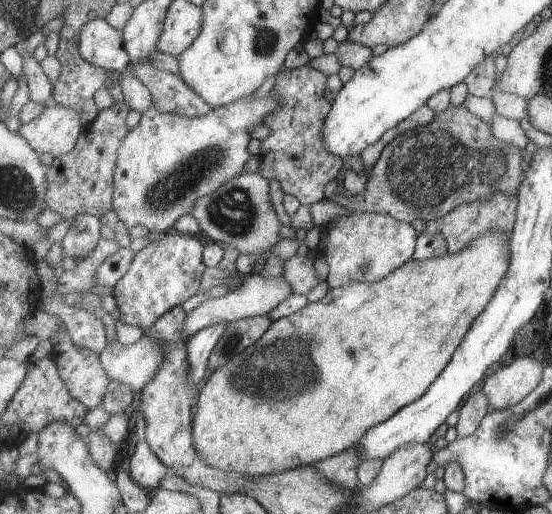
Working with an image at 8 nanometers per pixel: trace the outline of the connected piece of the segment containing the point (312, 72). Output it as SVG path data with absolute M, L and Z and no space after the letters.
M309 66L284 69L279 73L275 79L275 85L270 91L273 99L279 99L279 109L265 117L263 123L271 129L271 133L260 141L262 151L258 173L265 179L269 179L270 182L271 179L277 179L281 183L281 189L285 194L290 194L302 205L309 205L310 207L325 200L327 183L338 177L344 169L343 165L345 165L344 159L329 153L325 143L323 143L323 125L325 125L325 119L327 119L327 115L331 113L332 109L332 101L325 97L327 78L328 76L323 71Z

